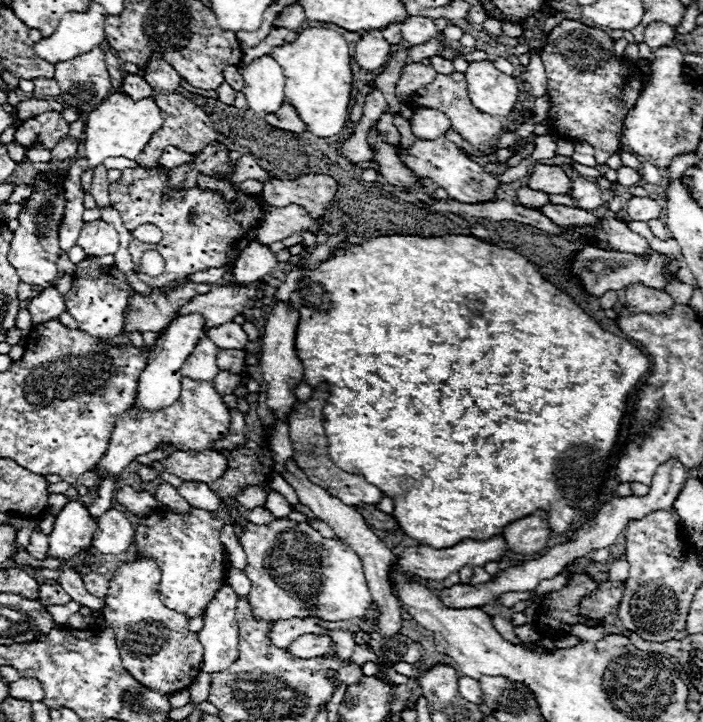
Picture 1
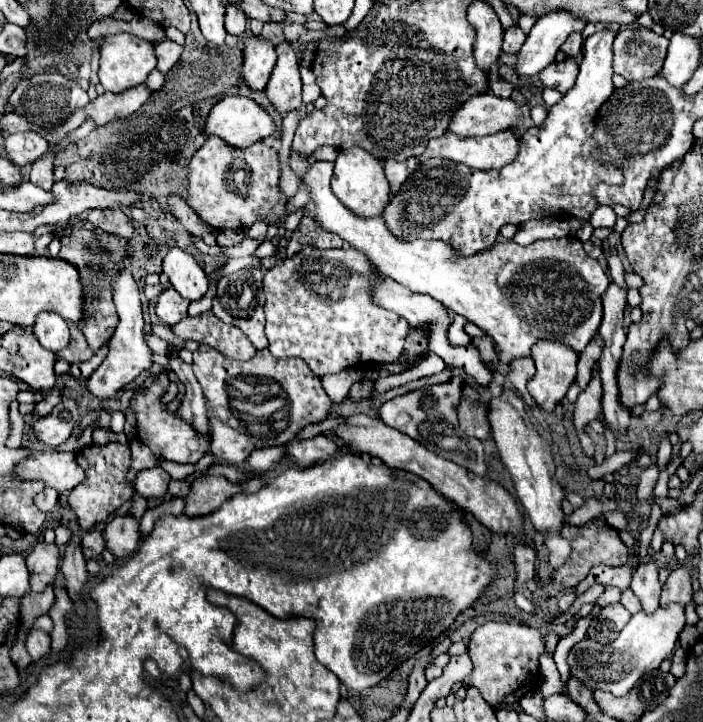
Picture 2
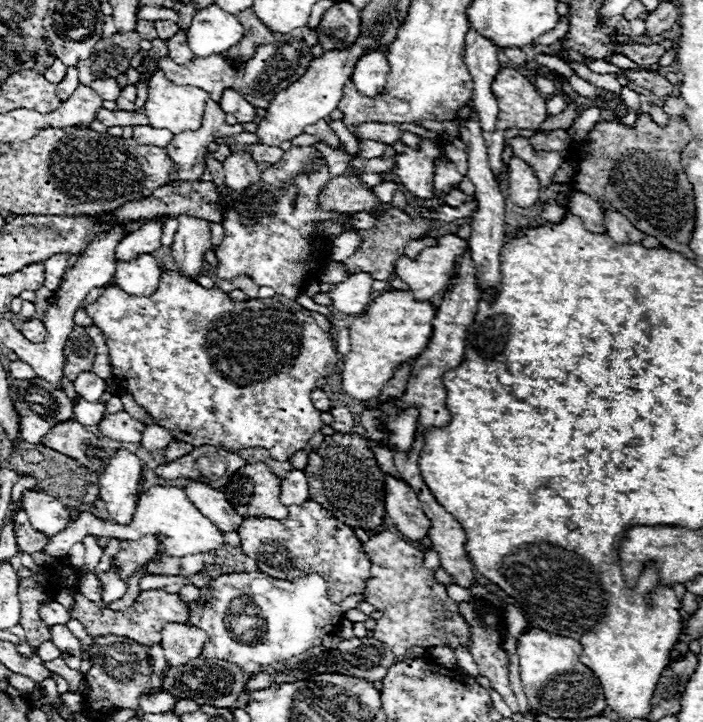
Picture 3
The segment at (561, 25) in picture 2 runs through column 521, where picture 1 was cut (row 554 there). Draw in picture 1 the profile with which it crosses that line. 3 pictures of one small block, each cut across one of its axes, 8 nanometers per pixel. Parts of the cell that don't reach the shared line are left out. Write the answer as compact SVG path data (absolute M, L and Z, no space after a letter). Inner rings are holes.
M72 500L58 514L54 522L54 532L48 536L50 540L50 558L70 560L82 548L92 546L92 536L98 528L98 522L90 516L88 506L84 502Z

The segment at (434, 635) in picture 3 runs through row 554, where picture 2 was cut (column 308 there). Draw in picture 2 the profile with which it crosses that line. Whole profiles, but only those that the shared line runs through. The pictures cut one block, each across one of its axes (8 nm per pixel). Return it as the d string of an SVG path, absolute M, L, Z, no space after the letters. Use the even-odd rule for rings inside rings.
M210 346L194 352L194 374L204 390L212 446L218 462L242 464L256 448L284 446L304 426L330 414L330 398L322 382L300 358L274 358L270 350L258 350L248 362L230 360Z

